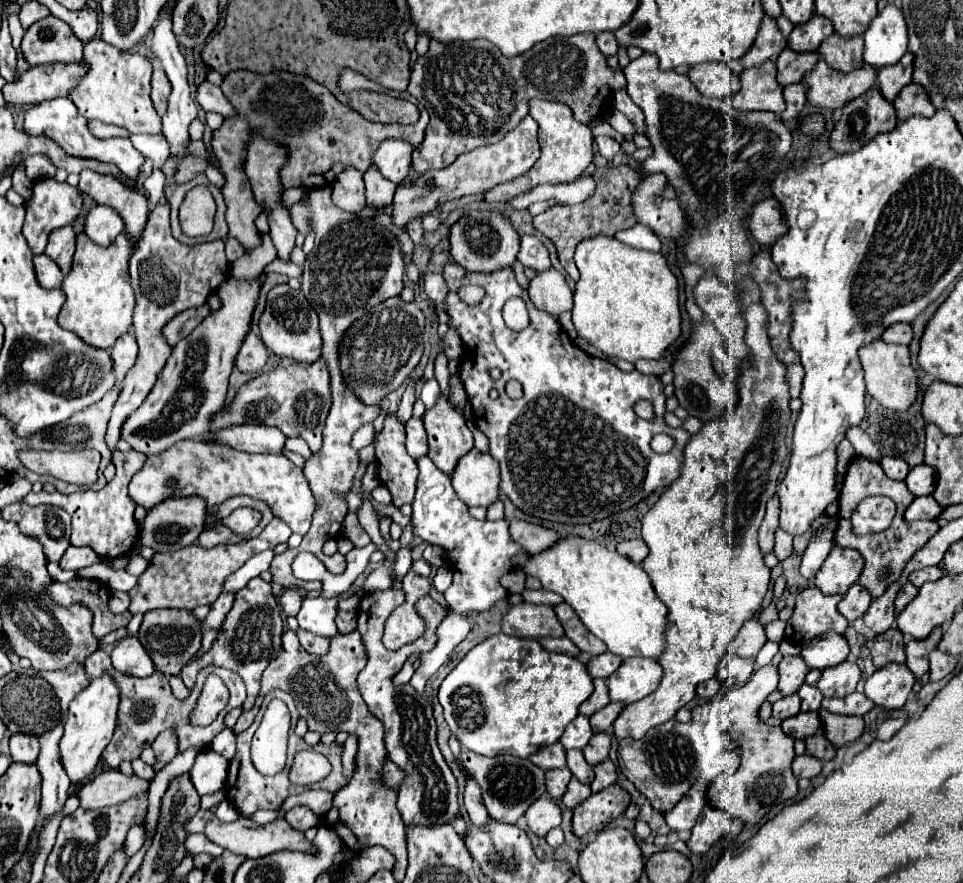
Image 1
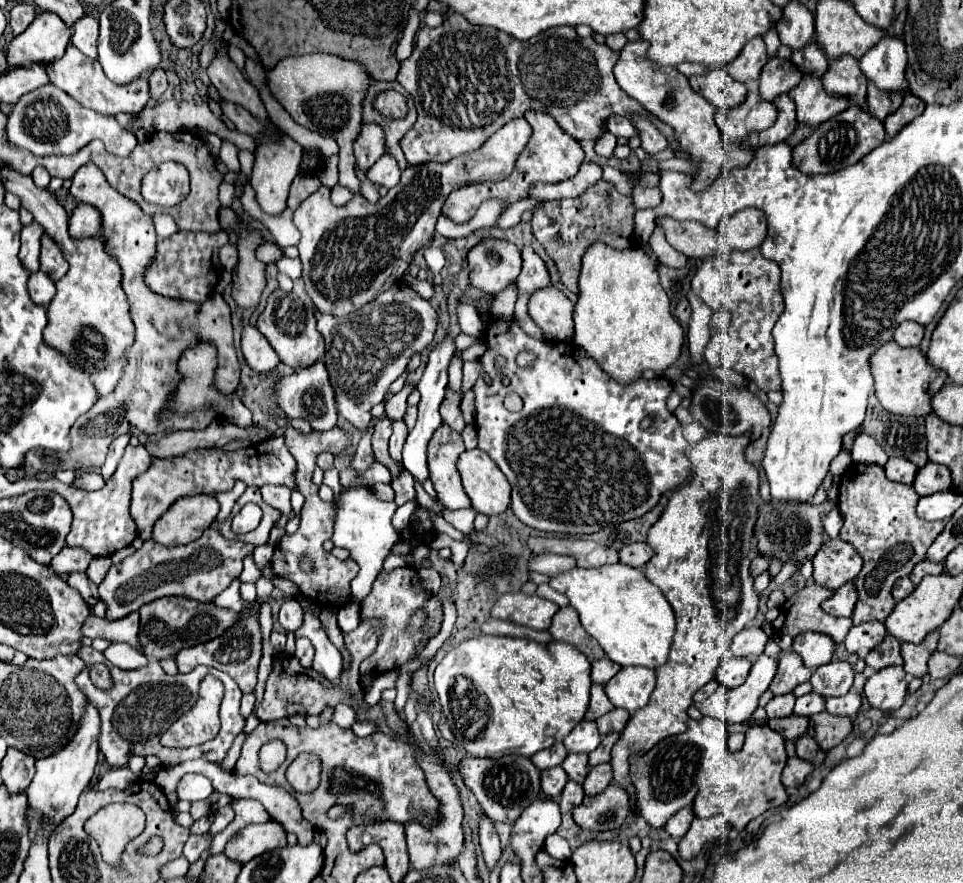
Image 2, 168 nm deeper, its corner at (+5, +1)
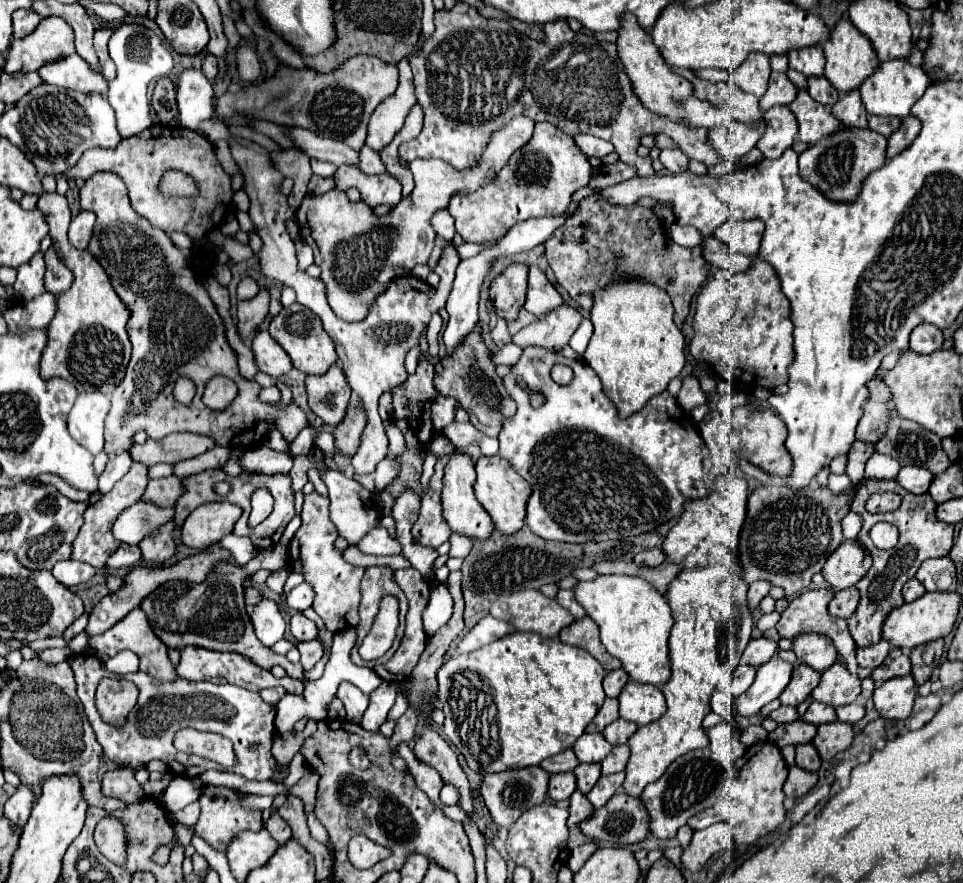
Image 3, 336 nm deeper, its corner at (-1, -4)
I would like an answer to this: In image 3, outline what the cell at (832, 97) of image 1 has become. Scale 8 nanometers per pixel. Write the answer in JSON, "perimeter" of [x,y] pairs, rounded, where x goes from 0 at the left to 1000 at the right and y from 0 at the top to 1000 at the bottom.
{"perimeter":[[[829,103],[827,112],[820,117],[820,126],[829,137],[829,157],[837,164],[845,164],[872,144],[872,137],[868,137],[856,119],[847,119],[847,114],[839,110],[839,103]]]}

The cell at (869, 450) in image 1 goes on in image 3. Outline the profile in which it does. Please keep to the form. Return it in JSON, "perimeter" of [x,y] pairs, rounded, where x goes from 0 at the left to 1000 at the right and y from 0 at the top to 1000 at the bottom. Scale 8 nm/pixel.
{"perimeter":[[[908,513],[899,524],[899,542],[930,542],[935,524],[922,515]]]}

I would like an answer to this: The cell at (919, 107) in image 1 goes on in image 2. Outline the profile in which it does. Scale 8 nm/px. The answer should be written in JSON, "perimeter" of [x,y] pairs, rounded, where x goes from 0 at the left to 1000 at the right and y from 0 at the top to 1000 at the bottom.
{"perimeter":[[[941,104],[937,120],[935,120],[930,127],[926,127],[924,131],[920,131],[920,136],[918,136],[920,152],[922,152],[922,154],[928,154],[937,143],[941,143],[941,140],[943,140],[945,136],[949,136],[951,131],[955,131],[955,129],[960,127],[960,122],[962,122],[962,118],[960,118],[957,113],[953,113],[953,111],[951,111],[949,106],[945,106],[945,104]]]}

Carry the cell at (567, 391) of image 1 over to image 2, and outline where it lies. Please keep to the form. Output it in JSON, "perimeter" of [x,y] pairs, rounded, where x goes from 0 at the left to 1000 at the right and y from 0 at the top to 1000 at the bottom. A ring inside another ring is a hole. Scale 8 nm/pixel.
{"perimeter":[[[498,337],[492,342],[498,358],[507,358],[507,367],[501,376],[505,399],[498,405],[501,419],[513,430],[511,437],[505,437],[498,426],[492,446],[494,446],[494,487],[496,487],[496,507],[509,514],[521,537],[532,550],[530,575],[534,582],[548,593],[550,598],[565,602],[582,605],[613,605],[621,602],[627,596],[644,593],[656,587],[671,582],[681,573],[685,562],[702,550],[710,548],[717,539],[717,521],[712,519],[714,501],[708,492],[706,478],[692,462],[692,451],[698,444],[694,428],[677,430],[658,430],[656,435],[646,435],[644,430],[629,424],[623,412],[611,403],[600,392],[579,385],[557,385],[540,371],[540,362],[532,356],[519,360],[511,356],[511,340]],[[540,399],[550,399],[557,403],[555,412],[540,417],[536,405]],[[521,401],[525,405],[525,417],[513,417],[513,403]],[[521,428],[530,428],[530,444],[538,444],[544,453],[544,464],[528,467],[523,462],[523,448],[528,437],[521,435]],[[669,469],[679,469],[681,480],[675,487],[665,487],[665,476]]]}

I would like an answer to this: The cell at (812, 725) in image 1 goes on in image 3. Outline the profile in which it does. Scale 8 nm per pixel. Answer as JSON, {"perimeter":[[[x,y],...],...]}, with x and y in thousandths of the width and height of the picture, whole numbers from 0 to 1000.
{"perimeter":[[[827,814],[822,819],[816,821],[808,821],[802,830],[798,830],[798,839],[802,839],[808,846],[814,844],[833,844],[833,841],[841,841],[847,832],[847,823],[839,821],[833,814]]]}

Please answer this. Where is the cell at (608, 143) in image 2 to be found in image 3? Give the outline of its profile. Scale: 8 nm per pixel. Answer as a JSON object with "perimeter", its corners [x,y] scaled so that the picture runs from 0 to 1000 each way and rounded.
{"perimeter":[[[596,153],[596,164],[611,178],[627,178],[631,173],[638,171],[636,162],[627,160],[627,157],[621,157],[621,155],[615,155],[615,153]]]}

